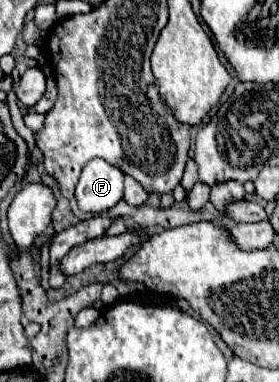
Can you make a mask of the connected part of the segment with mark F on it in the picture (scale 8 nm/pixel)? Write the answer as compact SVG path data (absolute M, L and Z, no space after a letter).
M103 158L89 160L77 182L75 198L81 212L107 212L123 198L123 172Z

